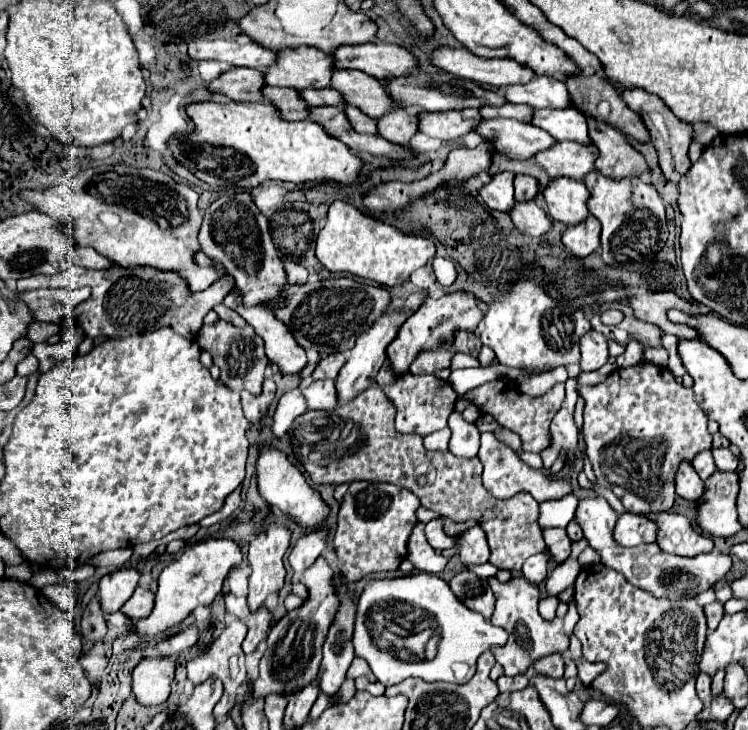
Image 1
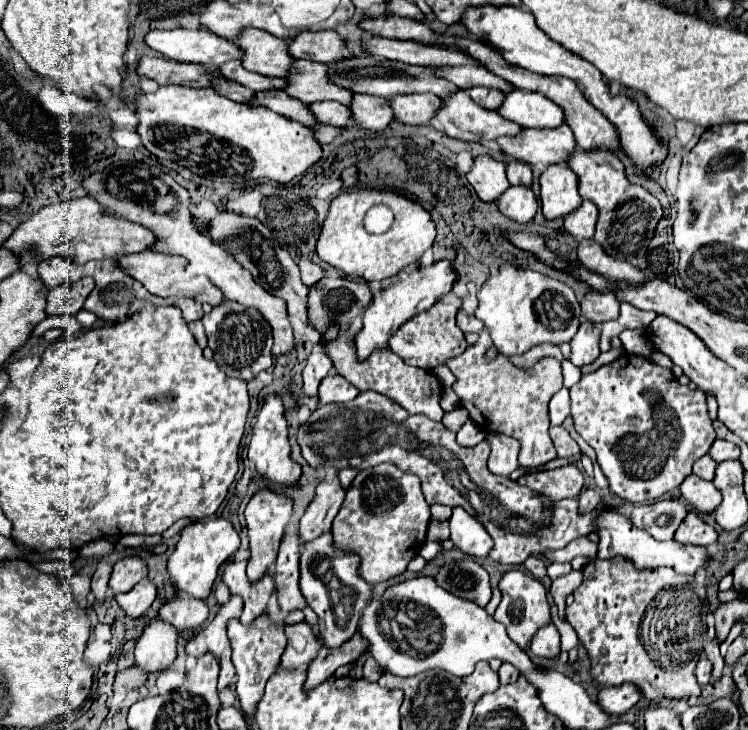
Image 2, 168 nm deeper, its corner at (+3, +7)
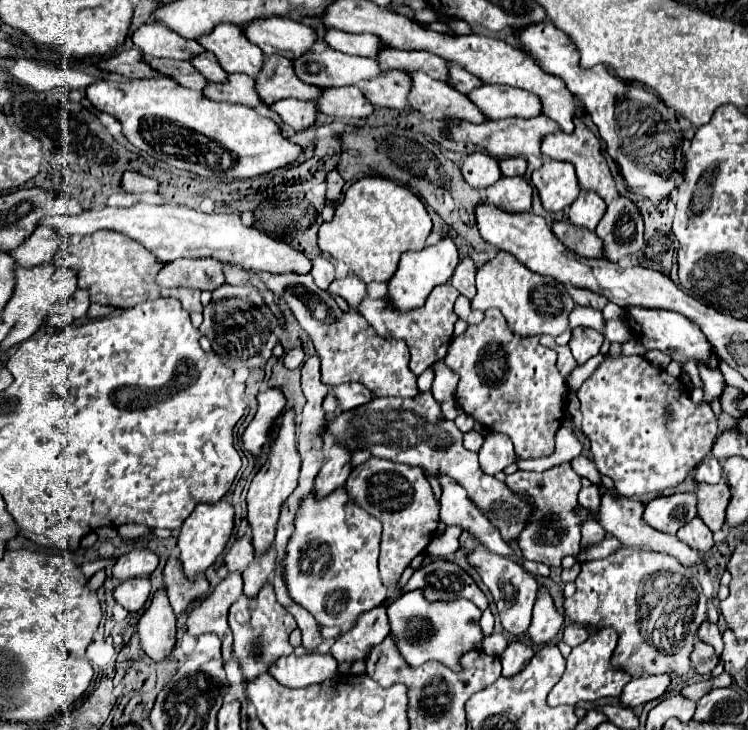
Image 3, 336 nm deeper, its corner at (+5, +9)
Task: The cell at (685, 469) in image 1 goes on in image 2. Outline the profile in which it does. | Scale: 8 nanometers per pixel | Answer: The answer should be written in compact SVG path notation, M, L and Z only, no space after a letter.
M691 474L689 480L679 486L679 492L703 514L711 514L721 504L721 492L713 486L713 482L705 482L695 474Z

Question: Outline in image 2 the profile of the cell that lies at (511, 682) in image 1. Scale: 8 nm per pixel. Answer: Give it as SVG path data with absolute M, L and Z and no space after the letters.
M503 662L501 668L499 668L499 678L501 678L501 684L509 684L509 682L515 682L519 678L519 670L509 664L509 662Z

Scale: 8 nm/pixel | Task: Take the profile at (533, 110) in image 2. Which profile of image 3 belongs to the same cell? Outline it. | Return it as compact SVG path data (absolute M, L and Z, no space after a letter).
M487 86L469 94L471 102L491 120L501 118L533 118L541 116L541 98L513 86Z

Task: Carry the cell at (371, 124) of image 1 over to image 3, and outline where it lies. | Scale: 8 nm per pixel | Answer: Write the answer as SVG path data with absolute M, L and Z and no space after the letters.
M281 100L281 102L275 102L273 106L273 112L277 112L283 122L295 130L303 130L303 128L309 128L317 122L317 106L315 102L309 102L309 100Z

